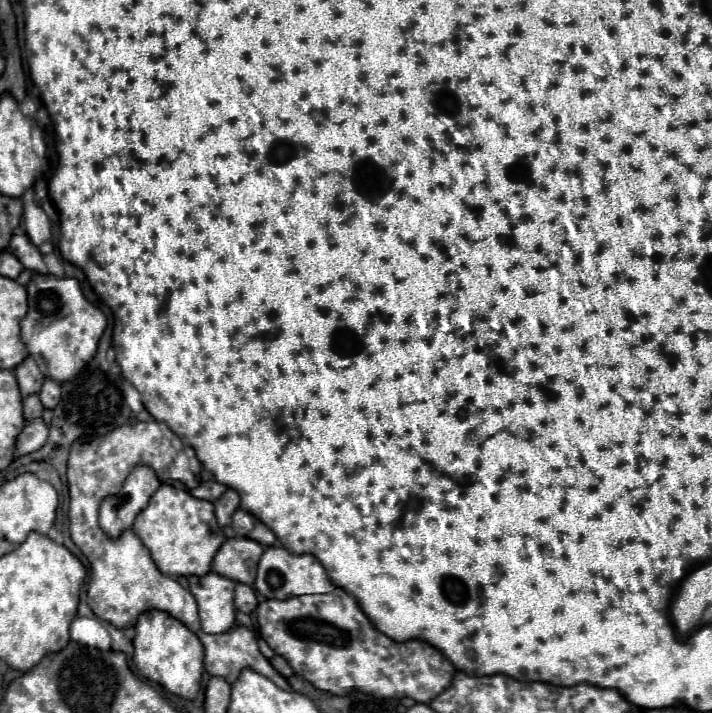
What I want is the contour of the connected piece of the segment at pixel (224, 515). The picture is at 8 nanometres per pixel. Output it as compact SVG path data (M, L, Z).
M230 488L216 500L214 506L216 506L216 518L218 518L220 526L228 526L230 524L230 518L236 512L238 504L240 504L240 496L238 496L238 492L234 492Z

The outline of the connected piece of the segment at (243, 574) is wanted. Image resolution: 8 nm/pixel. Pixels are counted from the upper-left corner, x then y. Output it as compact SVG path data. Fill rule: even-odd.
M228 538L212 562L212 572L252 586L264 546L250 538Z

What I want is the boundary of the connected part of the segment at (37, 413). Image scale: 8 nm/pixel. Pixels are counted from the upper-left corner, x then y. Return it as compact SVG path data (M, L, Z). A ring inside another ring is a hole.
M30 394L24 398L24 418L26 420L32 420L32 418L40 418L42 416L42 402L38 398L38 394Z

